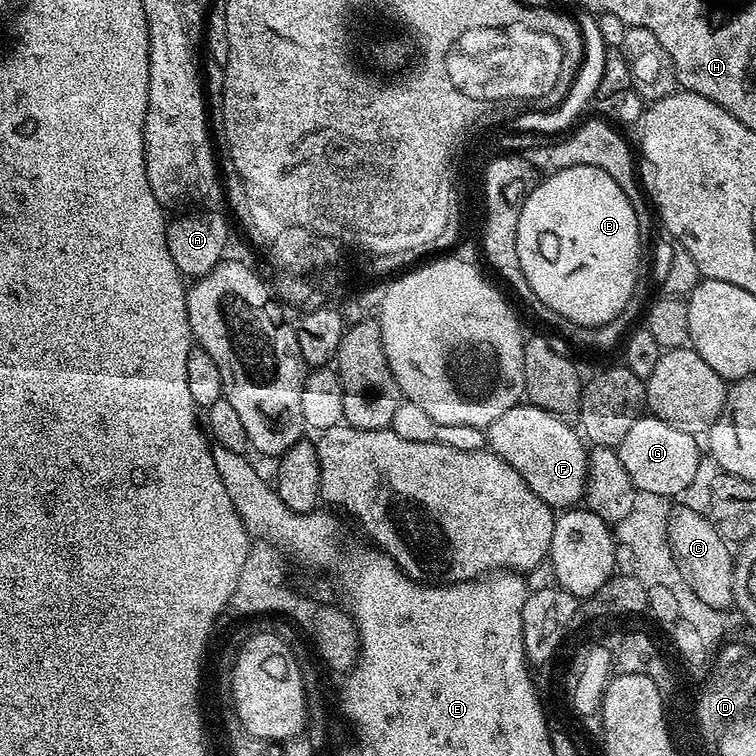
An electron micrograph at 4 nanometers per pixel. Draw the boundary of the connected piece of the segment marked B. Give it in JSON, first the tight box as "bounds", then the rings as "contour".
{"bounds":[518,166,642,327],"contour":[[[570,166],[570,170],[553,172],[541,180],[526,199],[518,219],[518,255],[526,281],[538,299],[570,322],[588,327],[608,323],[622,313],[641,275],[642,247],[634,207],[613,178],[594,166]]]}

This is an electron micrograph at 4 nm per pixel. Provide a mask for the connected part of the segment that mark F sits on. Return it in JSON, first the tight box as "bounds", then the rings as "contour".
{"bounds":[486,402,589,510],"contour":[[[521,402],[516,404],[510,410],[506,410],[506,414],[502,414],[502,418],[494,418],[492,425],[486,430],[486,444],[490,451],[498,458],[505,460],[510,466],[514,466],[514,470],[518,470],[518,474],[522,474],[522,482],[526,482],[526,486],[530,486],[530,490],[534,490],[534,494],[538,494],[538,498],[542,498],[542,502],[546,502],[553,510],[567,510],[573,506],[579,505],[585,499],[584,487],[588,485],[588,454],[589,449],[586,447],[585,441],[582,439],[581,433],[575,427],[572,428],[567,424],[569,422],[563,415],[556,415],[547,412],[529,402]]]}

